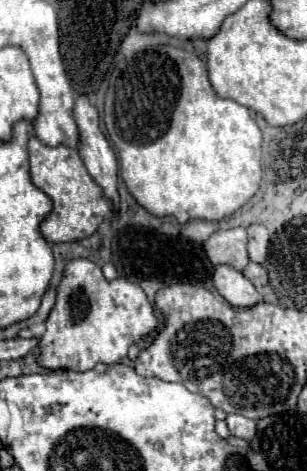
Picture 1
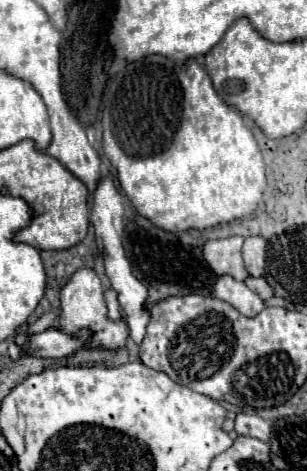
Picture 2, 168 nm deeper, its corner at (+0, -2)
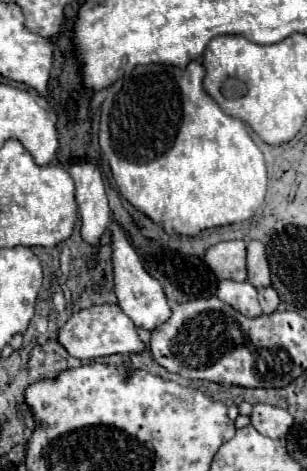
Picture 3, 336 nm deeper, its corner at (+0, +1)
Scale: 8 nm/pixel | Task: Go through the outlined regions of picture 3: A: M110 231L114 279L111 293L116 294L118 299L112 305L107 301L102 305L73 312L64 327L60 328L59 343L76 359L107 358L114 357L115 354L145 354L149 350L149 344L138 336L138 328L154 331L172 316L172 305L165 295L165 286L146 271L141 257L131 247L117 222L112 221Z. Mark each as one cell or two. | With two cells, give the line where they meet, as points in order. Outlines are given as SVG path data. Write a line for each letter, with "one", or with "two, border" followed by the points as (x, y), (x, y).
A: two, border (115, 301), (126, 315), (137, 328)

